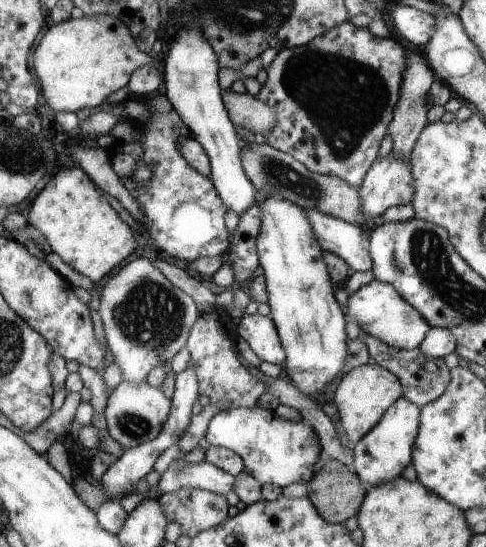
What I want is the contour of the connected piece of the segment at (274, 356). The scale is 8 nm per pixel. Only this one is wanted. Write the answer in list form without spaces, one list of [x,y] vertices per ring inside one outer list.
[[[246,314],[237,326],[238,336],[241,336],[249,348],[262,362],[284,366],[287,355],[280,341],[279,331],[270,316],[261,314]]]

